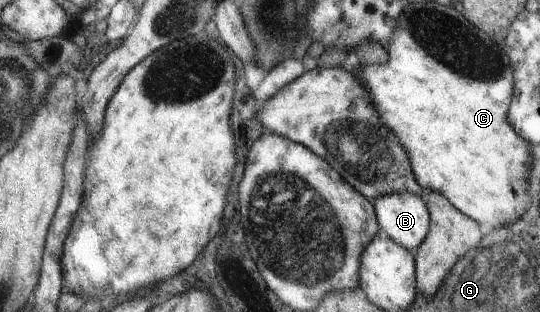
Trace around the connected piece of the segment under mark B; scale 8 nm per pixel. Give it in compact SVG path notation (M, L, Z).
M395 192L372 201L384 236L414 255L429 232L430 213L425 202L409 192Z

